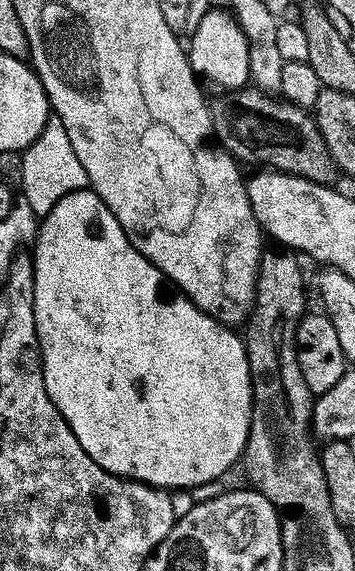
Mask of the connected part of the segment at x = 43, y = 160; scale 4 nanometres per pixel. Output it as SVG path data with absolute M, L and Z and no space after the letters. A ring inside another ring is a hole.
M57 120L47 123L45 132L41 132L39 139L28 150L23 151L21 161L23 161L21 198L22 201L23 198L27 201L27 206L36 214L36 219L47 218L49 212L53 212L53 208L57 208L57 204L65 196L90 187L88 173L77 160L77 152L73 152L73 144L69 144L65 124Z

